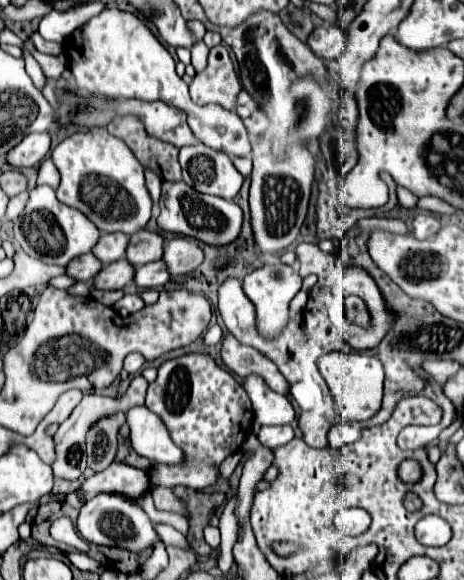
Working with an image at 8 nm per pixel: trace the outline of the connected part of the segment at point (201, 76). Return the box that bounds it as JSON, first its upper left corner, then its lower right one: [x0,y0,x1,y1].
[189,44,241,110]

